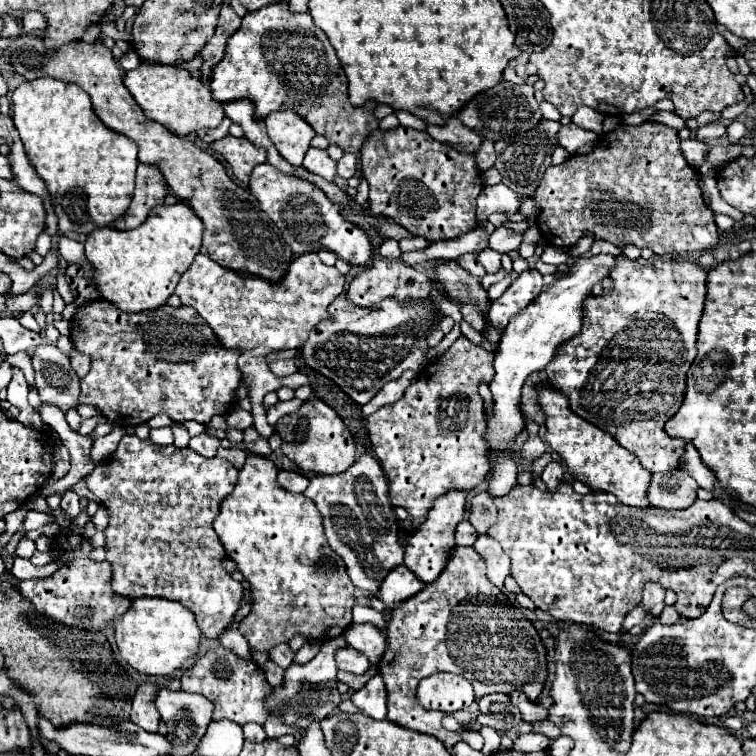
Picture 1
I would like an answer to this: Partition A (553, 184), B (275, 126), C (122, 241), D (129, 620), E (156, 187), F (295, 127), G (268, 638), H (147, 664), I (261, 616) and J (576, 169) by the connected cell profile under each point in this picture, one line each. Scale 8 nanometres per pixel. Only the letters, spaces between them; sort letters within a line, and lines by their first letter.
A J
B F
C
D H
E
G I

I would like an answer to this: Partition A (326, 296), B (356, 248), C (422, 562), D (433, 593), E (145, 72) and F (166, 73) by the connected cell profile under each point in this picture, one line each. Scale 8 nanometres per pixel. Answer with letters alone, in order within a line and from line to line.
A
B
C
D
E F

